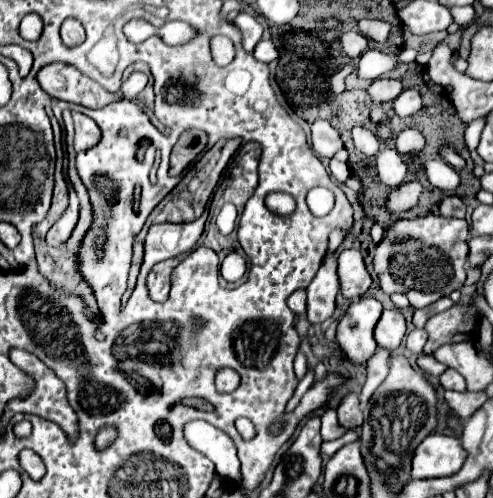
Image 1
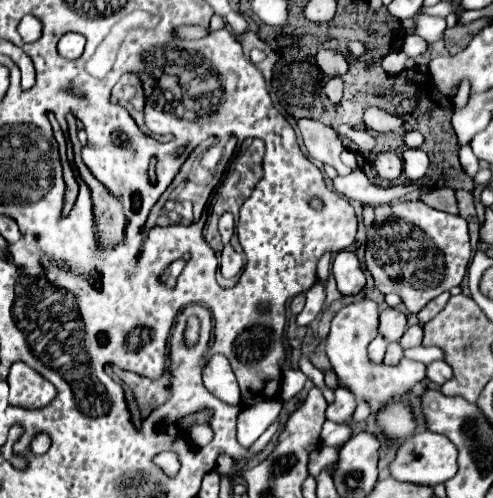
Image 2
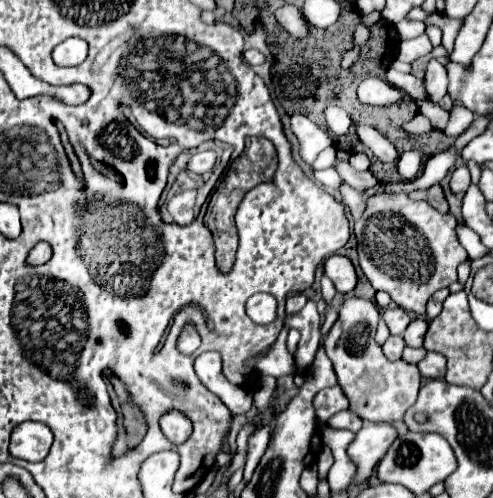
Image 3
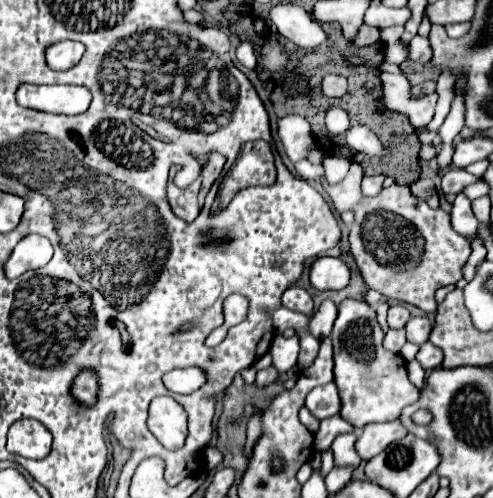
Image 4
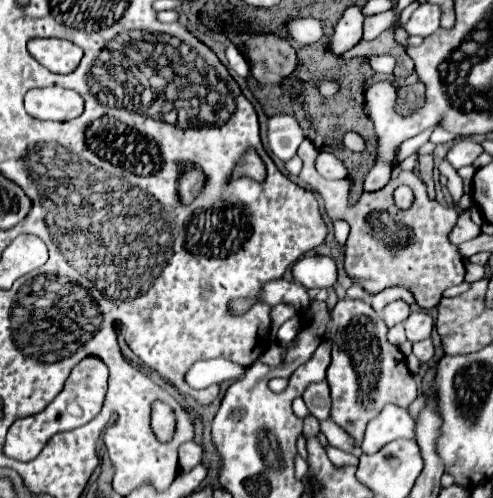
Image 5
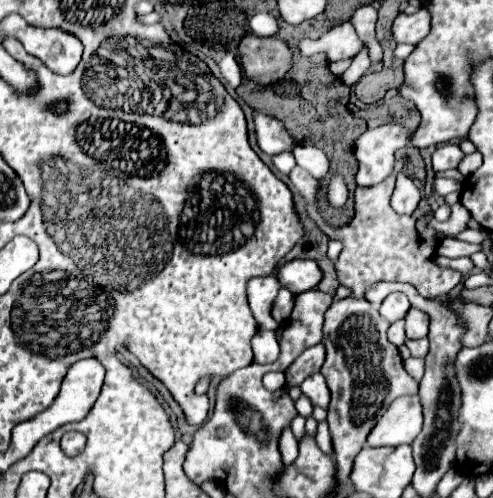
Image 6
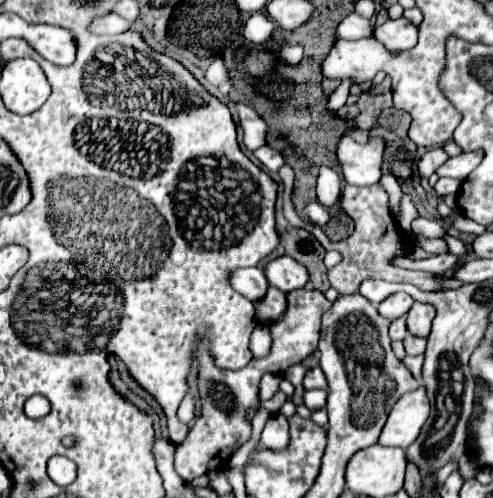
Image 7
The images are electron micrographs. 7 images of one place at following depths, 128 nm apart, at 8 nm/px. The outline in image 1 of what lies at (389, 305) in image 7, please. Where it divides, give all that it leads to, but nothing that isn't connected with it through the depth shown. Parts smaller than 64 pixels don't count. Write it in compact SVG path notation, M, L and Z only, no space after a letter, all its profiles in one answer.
M384 310L376 330L374 330L374 338L380 346L388 348L388 350L396 350L402 342L406 334L406 320L398 310Z

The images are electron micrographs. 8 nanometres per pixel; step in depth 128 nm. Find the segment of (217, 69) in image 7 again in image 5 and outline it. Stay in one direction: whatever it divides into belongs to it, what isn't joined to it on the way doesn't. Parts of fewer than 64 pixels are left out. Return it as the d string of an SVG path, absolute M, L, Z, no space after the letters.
M230 44L230 46L226 48L226 60L228 60L228 70L230 70L234 76L238 76L238 78L246 78L246 76L248 76L250 64L248 64L248 60L244 58L244 54L242 54L234 44Z

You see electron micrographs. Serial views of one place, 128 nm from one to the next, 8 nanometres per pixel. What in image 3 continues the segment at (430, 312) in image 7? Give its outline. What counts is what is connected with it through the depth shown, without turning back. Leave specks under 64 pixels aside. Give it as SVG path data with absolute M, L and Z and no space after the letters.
M416 318L408 324L406 332L404 332L404 342L406 346L412 346L412 348L420 348L422 342L424 342L424 334L428 330L428 322L426 318Z

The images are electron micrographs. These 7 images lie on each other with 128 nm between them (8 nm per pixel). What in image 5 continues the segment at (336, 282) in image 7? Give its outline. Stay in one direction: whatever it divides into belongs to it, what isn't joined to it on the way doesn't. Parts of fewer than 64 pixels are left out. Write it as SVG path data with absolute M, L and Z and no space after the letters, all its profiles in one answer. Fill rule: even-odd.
M310 140L300 144L298 156L304 162L298 182L322 196L326 214L332 222L344 220L350 224L350 236L344 250L344 270L366 292L376 294L390 286L406 286L414 292L416 304L428 310L440 302L444 290L462 284L466 268L462 266L462 256L456 252L456 246L448 240L448 232L456 224L458 212L452 206L442 206L428 198L426 184L413 172L418 160L416 152L403 161L404 170L394 180L376 192L364 192L354 206L348 204L348 180L324 180L316 172L316 148ZM398 184L420 184L420 194L416 196L414 206L406 212L398 210L392 202L392 192Z

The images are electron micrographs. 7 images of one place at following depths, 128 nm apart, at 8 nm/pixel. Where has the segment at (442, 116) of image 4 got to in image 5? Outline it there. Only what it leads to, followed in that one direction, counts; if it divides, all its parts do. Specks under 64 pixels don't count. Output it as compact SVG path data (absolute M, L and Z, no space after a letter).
M428 128L428 130L424 130L422 134L418 134L418 136L410 138L410 140L406 140L406 142L400 146L400 152L398 152L400 162L402 162L402 160L406 160L410 154L414 154L422 144L426 144L426 142L428 142L428 138L430 138L430 134L432 134L432 128Z

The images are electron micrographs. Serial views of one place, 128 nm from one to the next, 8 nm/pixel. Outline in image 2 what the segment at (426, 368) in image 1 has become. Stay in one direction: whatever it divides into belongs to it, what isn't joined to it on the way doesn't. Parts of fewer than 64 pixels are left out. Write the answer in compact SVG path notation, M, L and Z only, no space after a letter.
M358 300L342 310L332 320L330 334L326 338L326 356L332 364L332 370L336 372L340 384L348 388L358 400L364 400L372 406L372 410L386 406L390 400L406 396L414 384L424 380L424 364L402 358L400 364L396 366L386 366L386 364L376 364L368 358L368 345L378 334L379 307L374 300Z

